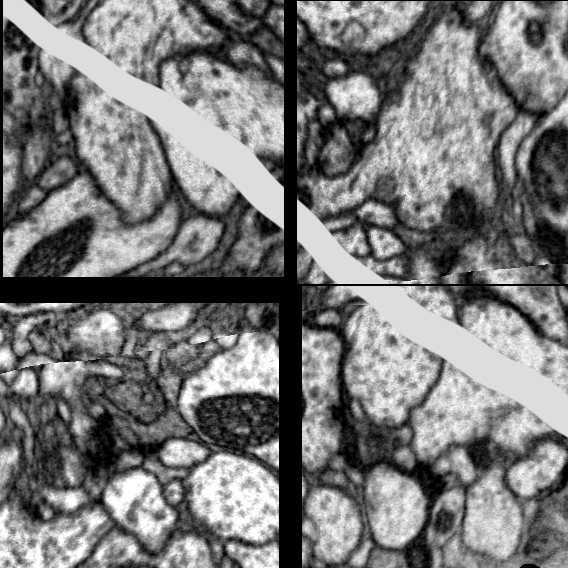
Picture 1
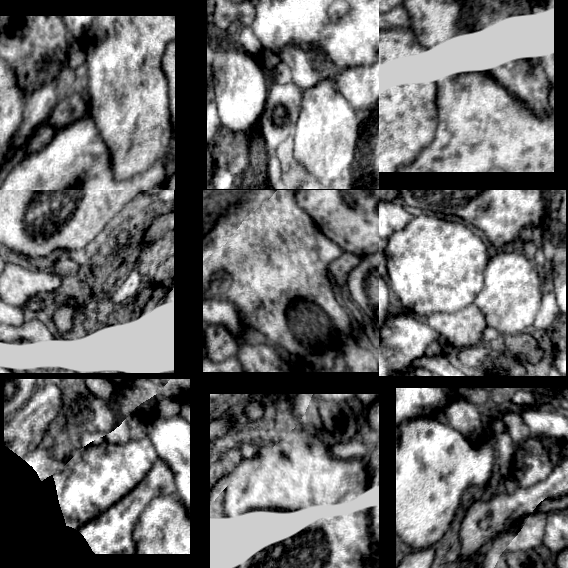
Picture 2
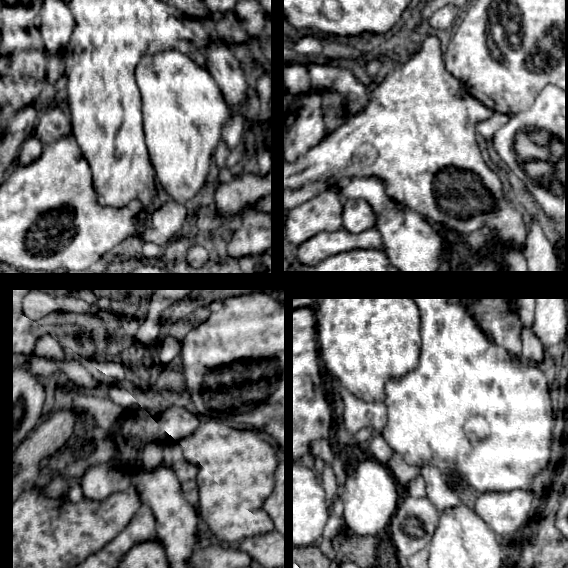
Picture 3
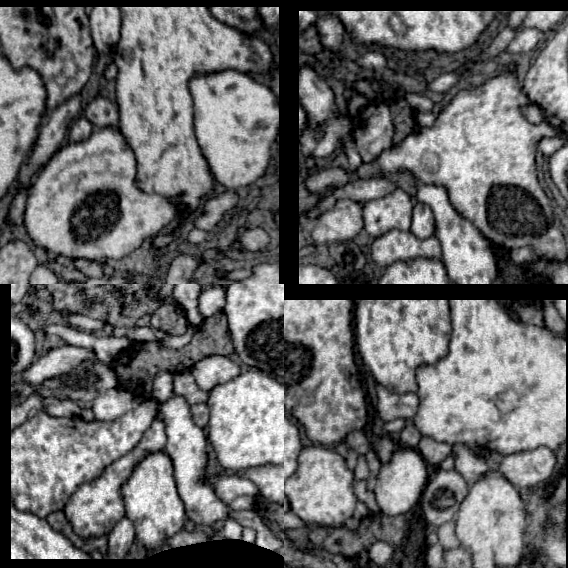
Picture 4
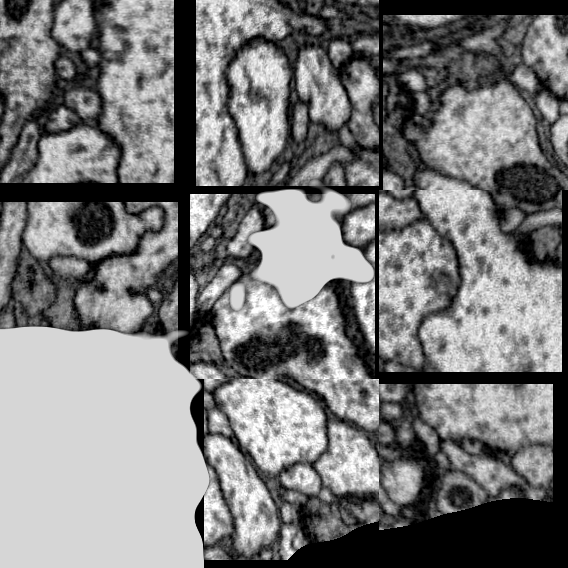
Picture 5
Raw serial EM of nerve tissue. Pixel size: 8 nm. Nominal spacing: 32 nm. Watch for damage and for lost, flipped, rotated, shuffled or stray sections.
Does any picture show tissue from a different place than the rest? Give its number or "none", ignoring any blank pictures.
none

